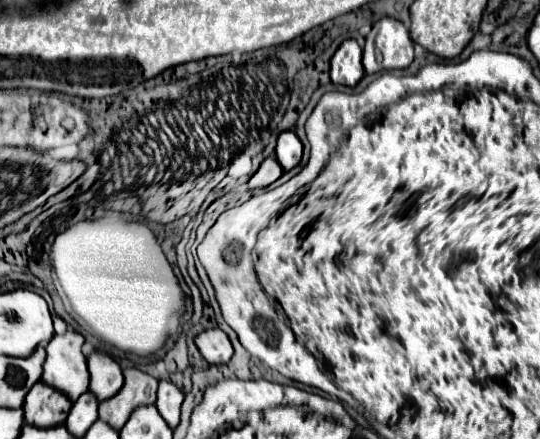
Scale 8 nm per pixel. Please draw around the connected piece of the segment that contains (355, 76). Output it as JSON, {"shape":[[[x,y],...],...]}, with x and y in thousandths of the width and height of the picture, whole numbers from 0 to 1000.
{"shape":[[[643,89],[620,116],[613,134],[613,185],[643,198],[657,198],[676,171],[669,148],[669,107],[657,89]]]}

